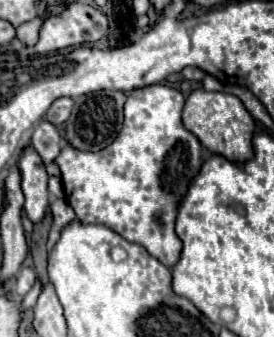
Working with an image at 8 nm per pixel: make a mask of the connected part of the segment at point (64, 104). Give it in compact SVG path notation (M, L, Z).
M58 98L58 100L48 108L48 114L46 114L48 122L52 122L52 124L56 124L56 126L64 124L64 122L68 120L70 112L72 112L72 106L74 106L74 100L72 100L72 98Z

